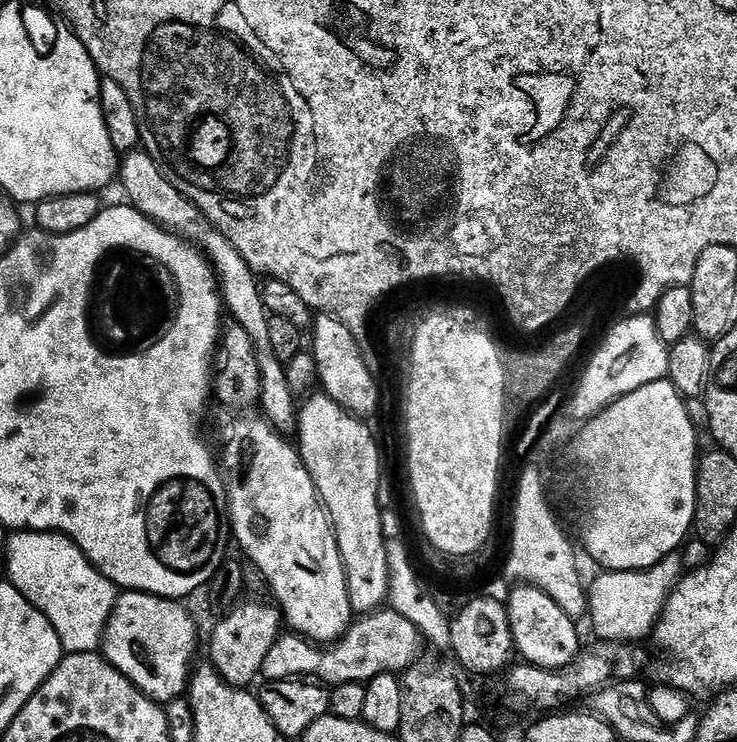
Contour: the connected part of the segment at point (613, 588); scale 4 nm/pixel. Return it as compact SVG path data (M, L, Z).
M673 554L662 558L652 568L641 572L599 573L601 576L587 589L587 619L592 619L592 628L604 642L633 642L655 627L660 611L668 600L669 593L676 586L682 575L682 563L679 555Z

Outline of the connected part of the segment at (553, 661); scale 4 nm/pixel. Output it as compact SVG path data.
M516 586L506 597L509 626L513 634L515 651L523 663L534 668L567 668L575 665L582 651L577 621L567 616L549 594L534 587Z

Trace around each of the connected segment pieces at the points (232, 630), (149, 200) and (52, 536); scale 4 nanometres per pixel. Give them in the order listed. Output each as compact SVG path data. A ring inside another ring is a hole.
M249 602L241 603L223 617L224 620L212 632L211 667L215 668L220 679L233 688L247 689L262 673L262 662L270 654L270 646L282 634L282 613L276 606L260 606Z
M137 150L129 152L123 157L118 173L119 183L124 183L124 192L127 203L136 208L144 216L149 216L162 228L175 232L178 236L190 241L193 245L202 249L208 257L211 265L216 270L220 282L220 291L227 315L246 334L250 334L250 342L254 342L254 354L258 358L258 370L262 374L262 394L258 405L263 419L267 420L281 436L288 438L298 428L298 400L297 393L290 390L288 370L285 361L274 355L274 349L270 342L270 313L264 305L264 294L261 281L257 273L234 250L234 246L221 232L210 223L197 208L192 205L162 174L162 170L150 158L147 152ZM257 280L257 281L256 281Z
M16 530L8 540L7 579L54 626L65 653L94 652L103 645L104 631L116 605L118 589L60 532Z

